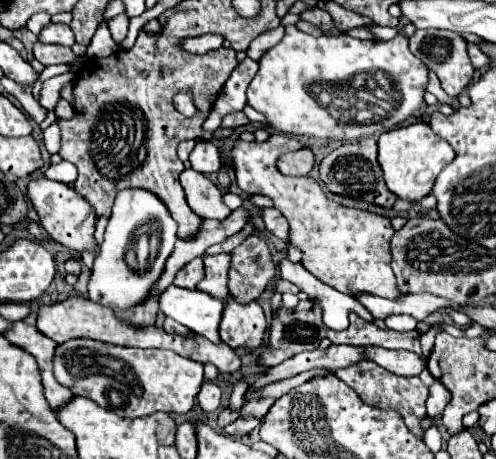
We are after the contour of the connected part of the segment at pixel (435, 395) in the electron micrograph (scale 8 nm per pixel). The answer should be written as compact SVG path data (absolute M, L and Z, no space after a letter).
M435 381L431 387L429 387L429 399L427 399L427 415L429 417L437 417L443 413L445 405L451 401L451 393L449 389L441 383L441 381Z

